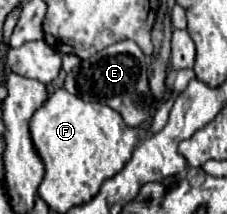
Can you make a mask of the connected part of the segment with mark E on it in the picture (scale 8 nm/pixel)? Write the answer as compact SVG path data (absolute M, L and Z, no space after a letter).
M132 40L116 42L94 54L90 60L84 60L78 68L68 72L64 88L86 102L100 102L114 108L132 128L144 124L154 114L154 104L148 88L146 56Z

